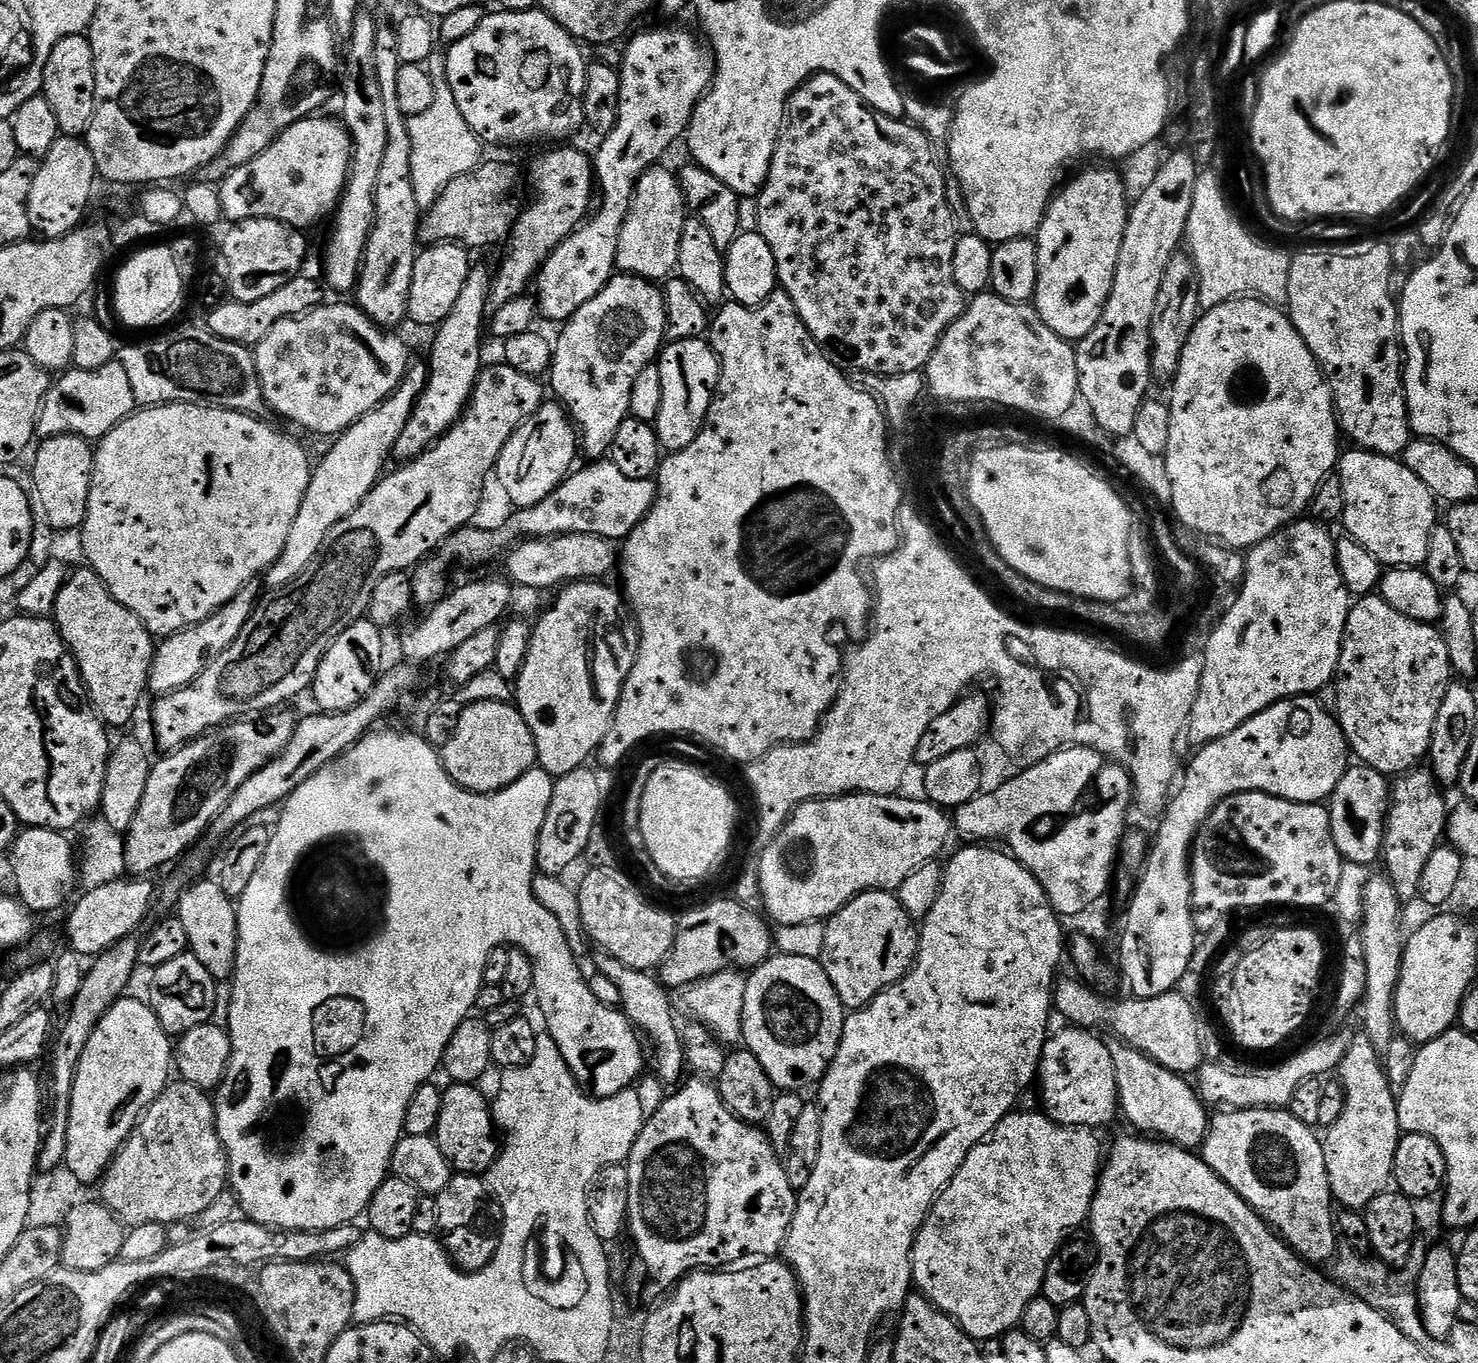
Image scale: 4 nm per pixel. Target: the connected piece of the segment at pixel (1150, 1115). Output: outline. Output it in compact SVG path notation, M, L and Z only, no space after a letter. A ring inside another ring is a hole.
M1112 1038L1107 1045L1108 1063L1114 1066L1118 1112L1132 1127L1129 1129L1179 1148L1199 1149L1208 1136L1210 1112L1193 1085L1189 1081L1188 1085L1181 1073L1166 1070L1166 1066L1154 1062L1129 1044Z

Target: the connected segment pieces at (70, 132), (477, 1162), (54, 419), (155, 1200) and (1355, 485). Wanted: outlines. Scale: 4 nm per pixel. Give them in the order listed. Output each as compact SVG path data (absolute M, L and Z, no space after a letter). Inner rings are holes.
M87 35L62 38L62 42L50 50L50 58L44 67L42 95L46 102L50 102L50 110L54 110L54 118L58 118L58 126L63 135L80 138L87 133L96 105L94 54L90 50Z
M449 1083L447 1087L442 1092L442 1108L436 1122L436 1145L438 1150L442 1150L453 1173L480 1176L487 1173L498 1155L498 1136L494 1131L489 1097L484 1097L475 1084Z
M118 362L107 364L98 370L73 367L65 371L44 395L36 430L44 438L80 436L89 442L99 442L106 434L110 434L110 430L114 430L114 426L118 426L137 411L137 408L134 390L130 387L130 378Z
M183 1082L169 1083L156 1101L144 1111L137 1125L120 1147L99 1181L99 1199L111 1210L117 1220L128 1226L142 1223L160 1223L165 1226L188 1220L202 1214L229 1187L226 1153L216 1137L214 1104L205 1089Z
M1363 450L1351 451L1345 456L1343 453L1338 460L1338 475L1344 499L1343 531L1362 546L1366 546L1366 550L1370 550L1370 554L1374 554L1374 558L1378 558L1381 565L1394 568L1415 568L1423 565L1429 536L1438 524L1438 500L1425 482L1413 470L1408 469L1400 458L1380 456L1376 452Z

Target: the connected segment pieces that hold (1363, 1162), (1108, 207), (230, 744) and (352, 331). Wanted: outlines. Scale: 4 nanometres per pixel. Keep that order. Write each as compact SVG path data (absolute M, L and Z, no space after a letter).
M1357 1034L1347 1041L1338 1067L1338 1083L1344 1093L1344 1109L1327 1129L1328 1137L1325 1135L1322 1140L1326 1174L1337 1205L1363 1210L1377 1194L1385 1191L1384 1183L1392 1180L1392 1163L1402 1135L1393 1085L1384 1071L1377 1045L1367 1036Z
M1104 167L1108 168L1084 168L1072 181L1069 179L1049 200L1034 233L1038 254L1034 307L1042 322L1046 322L1046 326L1050 326L1054 334L1069 342L1081 340L1100 315L1104 300L1108 297L1108 289L1112 287L1118 250L1128 221L1130 201L1124 196L1121 173L1115 167Z
M273 710L263 713L259 718L241 718L231 721L221 727L213 728L197 740L161 755L160 761L151 765L146 782L146 794L142 794L142 806L138 806L138 814L134 814L134 822L130 822L128 831L123 837L125 844L125 866L133 877L144 878L163 864L179 861L193 847L192 844L203 832L212 827L222 809L228 805L230 798L262 766L266 766L290 742L296 729L297 713L284 712L288 710Z
M325 302L319 304L316 308L311 308L309 312L303 312L301 316L288 316L284 320L274 322L274 326L270 326L266 338L262 338L254 346L256 378L260 383L265 405L269 409L273 408L282 419L289 420L290 423L297 424L298 427L305 428L306 431L313 432L316 436L328 436L327 438L339 436L341 432L349 428L358 418L362 418L370 410L374 410L384 399L392 395L399 388L401 381L404 380L404 375L408 373L410 367L408 348L404 345L403 338L395 336L392 332L395 331L375 324L359 306L352 302L349 302L349 304L331 304L331 302Z

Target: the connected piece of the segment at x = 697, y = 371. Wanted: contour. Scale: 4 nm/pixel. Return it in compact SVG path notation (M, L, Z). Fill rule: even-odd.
M707 339L674 340L658 357L662 376L662 406L654 421L656 436L665 453L681 452L700 432L720 382L720 361ZM669 347L669 348L668 348Z

